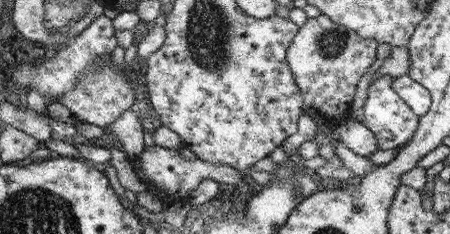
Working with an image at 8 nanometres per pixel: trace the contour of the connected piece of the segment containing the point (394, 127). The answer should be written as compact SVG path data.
M383 75L377 81L371 81L367 87L367 99L363 103L363 113L359 117L359 121L375 135L377 139L377 149L379 151L387 151L387 149L397 149L401 145L405 145L407 141L411 141L411 137L415 135L415 129L419 125L419 117L395 95L395 91L391 89L391 75Z

